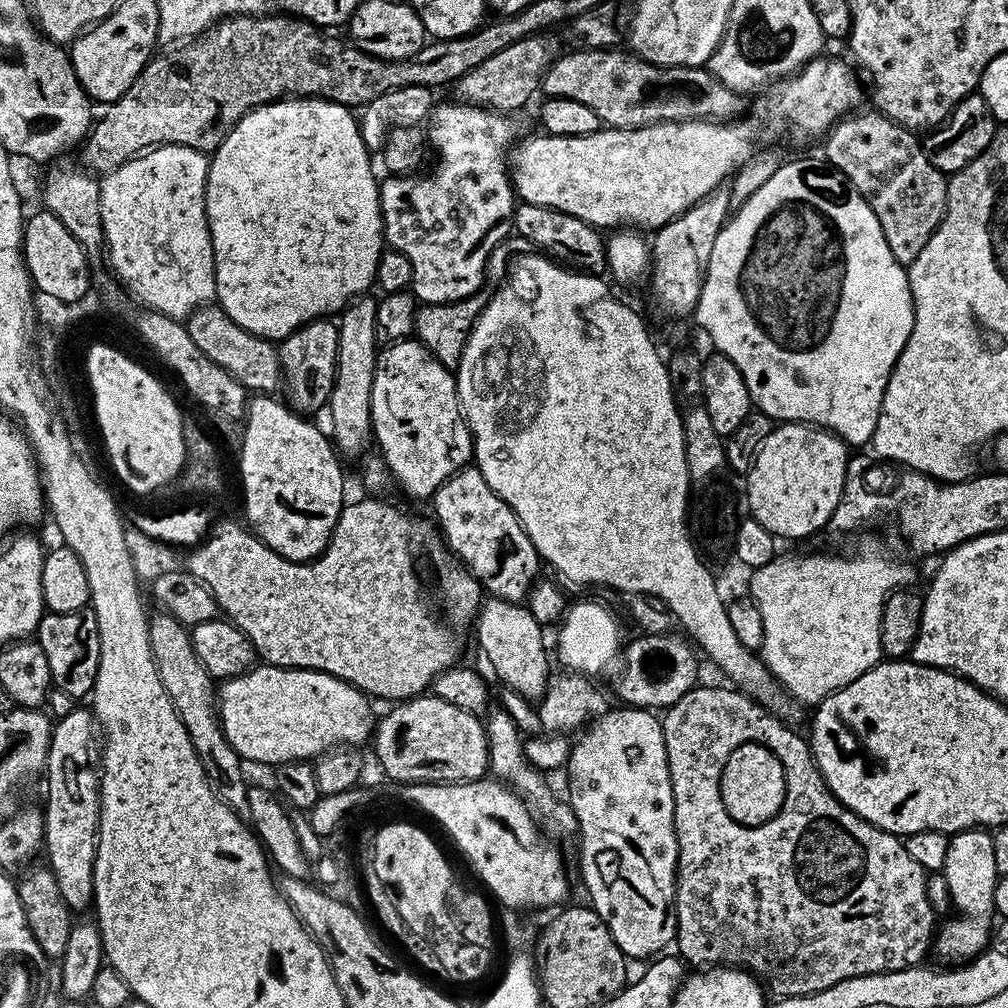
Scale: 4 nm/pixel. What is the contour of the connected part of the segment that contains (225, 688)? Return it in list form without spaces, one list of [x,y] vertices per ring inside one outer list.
[[[261,663],[241,676],[223,681],[218,688],[218,711],[224,737],[234,746],[241,761],[253,760],[256,764],[279,766],[291,760],[307,761],[319,758],[325,752],[341,746],[360,746],[363,740],[373,735],[372,704],[365,693],[337,676],[316,672],[312,668],[275,668]]]

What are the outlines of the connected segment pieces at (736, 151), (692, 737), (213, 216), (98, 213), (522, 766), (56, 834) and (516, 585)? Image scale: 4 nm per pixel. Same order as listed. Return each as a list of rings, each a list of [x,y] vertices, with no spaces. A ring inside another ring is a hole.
[[[663,120],[661,124],[641,128],[604,126],[600,131],[585,136],[539,134],[529,140],[521,139],[510,156],[512,187],[525,204],[574,214],[574,218],[582,218],[582,222],[601,230],[616,230],[621,226],[655,230],[675,216],[681,216],[690,206],[706,198],[715,188],[721,187],[757,151],[759,130],[752,124],[740,123]]]
[[[697,686],[691,688],[686,694],[682,694],[682,698],[678,698],[678,702],[674,702],[663,713],[662,723],[664,725],[664,741],[666,742],[666,762],[670,770],[670,786],[674,794],[674,834],[678,846],[678,866],[676,867],[676,939],[674,948],[677,953],[689,965],[692,966],[735,966],[743,968],[746,972],[751,972],[757,980],[766,985],[769,993],[773,992],[773,997],[787,998],[789,996],[809,996],[815,992],[826,990],[830,986],[834,986],[843,980],[849,980],[855,976],[873,976],[879,972],[901,972],[903,968],[915,968],[921,963],[920,960],[934,944],[934,933],[938,927],[938,916],[934,911],[930,898],[926,898],[926,882],[928,877],[924,871],[924,867],[918,862],[914,862],[914,858],[910,858],[910,854],[906,850],[904,840],[895,836],[893,832],[884,832],[878,826],[874,826],[870,822],[866,822],[858,814],[854,814],[846,806],[842,806],[842,802],[838,802],[838,798],[834,798],[834,794],[824,785],[822,774],[818,770],[815,760],[812,759],[812,750],[807,739],[804,740],[792,728],[787,728],[785,721],[781,717],[776,716],[767,708],[761,706],[751,696],[745,692],[737,690],[735,687],[728,688],[703,688]],[[747,750],[756,750],[757,752],[751,756]],[[728,800],[732,800],[732,804],[736,808],[740,808],[741,816],[736,812],[728,809]]]
[[[285,98],[250,110],[228,131],[216,151],[211,153],[206,182],[206,214],[214,246],[216,300],[218,307],[230,318],[234,318],[234,322],[238,322],[242,330],[273,342],[285,340],[302,324],[335,317],[357,296],[365,295],[375,285],[378,262],[385,250],[386,241],[384,219],[380,213],[380,185],[378,176],[372,173],[372,160],[368,156],[371,156],[370,149],[362,142],[357,117],[341,104],[315,98]]]
[[[56,162],[51,165],[52,168],[44,176],[44,204],[43,207],[54,214],[54,218],[58,218],[62,222],[62,226],[66,226],[66,230],[70,230],[70,234],[74,234],[74,238],[78,238],[78,242],[82,246],[82,250],[88,255],[89,265],[96,266],[102,260],[102,245],[104,242],[104,231],[102,230],[102,198],[100,197],[100,180],[97,179],[91,171],[85,170],[79,163],[60,164],[64,162]]]
[[[496,706],[487,713],[484,720],[484,733],[488,736],[488,767],[491,775],[499,783],[508,785],[513,792],[517,792],[524,803],[532,809],[536,818],[547,828],[553,837],[561,836],[568,840],[580,831],[578,818],[567,799],[558,797],[552,793],[552,788],[540,777],[540,768],[528,761],[524,754],[525,737],[515,725],[513,718],[502,707]]]
[[[73,707],[70,714],[59,717],[52,724],[52,737],[48,743],[48,797],[42,803],[44,813],[43,855],[48,855],[47,867],[52,869],[62,893],[62,902],[80,914],[93,907],[94,858],[96,857],[96,834],[100,831],[100,773],[98,771],[98,728],[87,707]]]
[[[475,466],[461,468],[430,497],[436,511],[438,525],[444,543],[457,560],[472,573],[481,589],[493,600],[505,600],[519,604],[527,601],[528,592],[541,575],[542,561],[536,553],[534,542],[518,522],[514,510],[482,478]]]

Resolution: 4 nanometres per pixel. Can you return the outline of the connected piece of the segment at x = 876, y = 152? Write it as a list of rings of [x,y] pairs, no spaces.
[[[864,111],[847,115],[828,129],[822,156],[852,183],[862,198],[866,198],[870,210],[874,210],[874,218],[878,218],[878,226],[882,226],[882,234],[886,234],[886,246],[890,246],[890,254],[894,254],[900,264],[907,266],[914,262],[914,258],[918,258],[926,242],[930,242],[930,234],[938,230],[946,214],[949,177],[940,172],[934,162],[930,162],[924,153],[921,137],[913,129],[902,127],[882,112]]]

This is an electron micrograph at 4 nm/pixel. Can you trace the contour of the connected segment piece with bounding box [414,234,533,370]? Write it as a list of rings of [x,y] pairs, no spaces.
[[[509,234],[503,242],[498,246],[494,246],[494,250],[484,267],[484,282],[479,292],[449,304],[420,304],[417,307],[415,339],[424,344],[426,350],[430,350],[430,354],[434,354],[434,358],[438,362],[442,362],[442,366],[453,370],[459,368],[462,350],[466,346],[470,330],[475,326],[477,318],[480,317],[480,311],[487,306],[488,299],[508,279],[510,262],[515,262],[520,257],[529,255],[532,251],[532,244],[526,242],[526,238]]]

